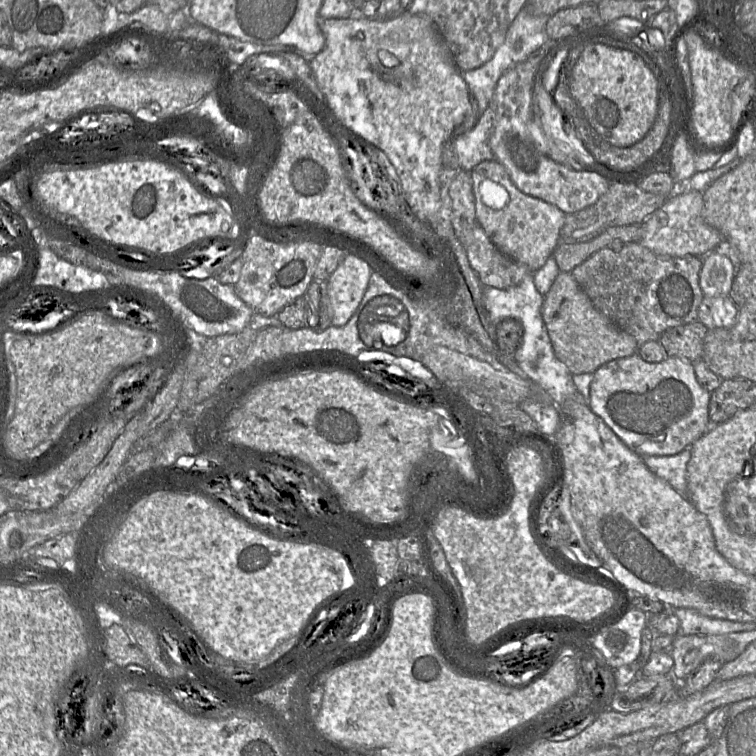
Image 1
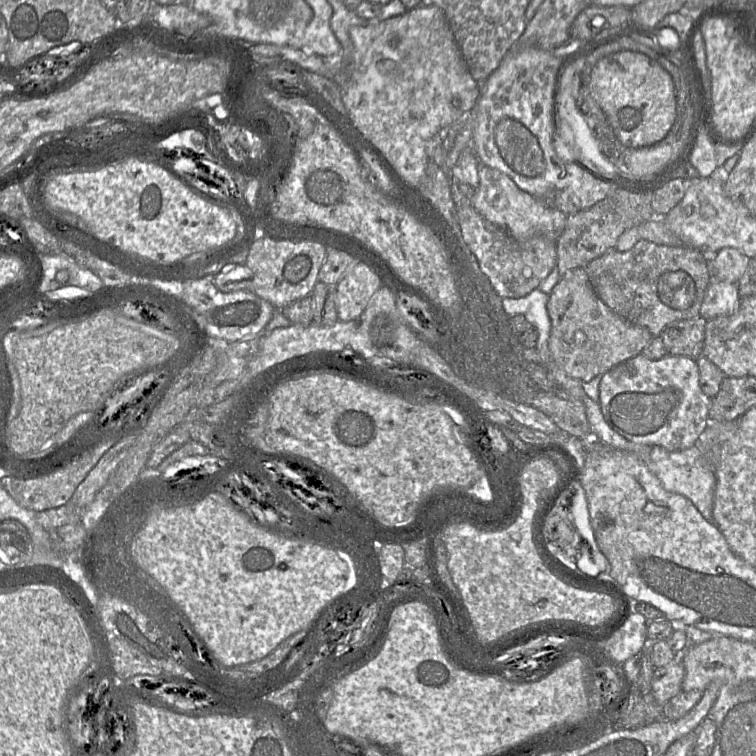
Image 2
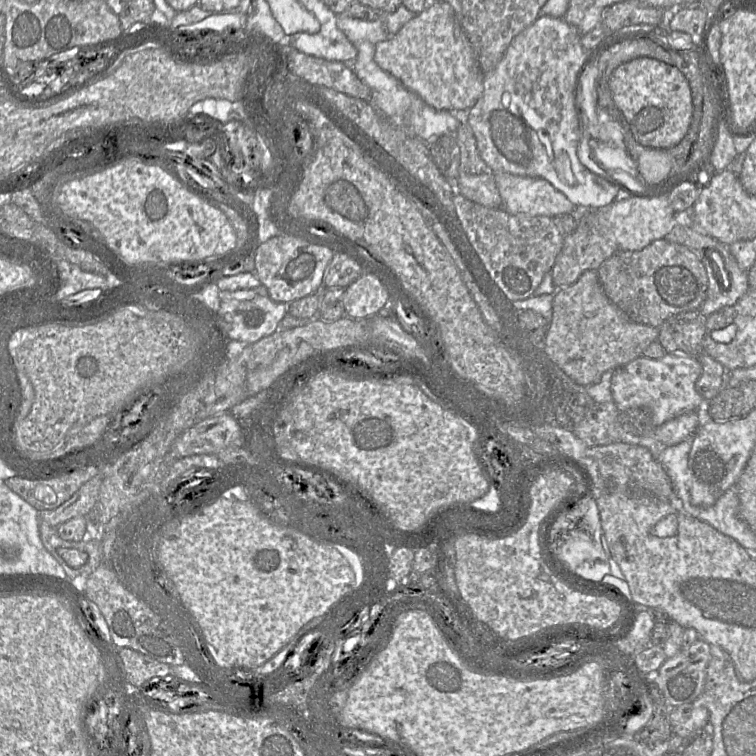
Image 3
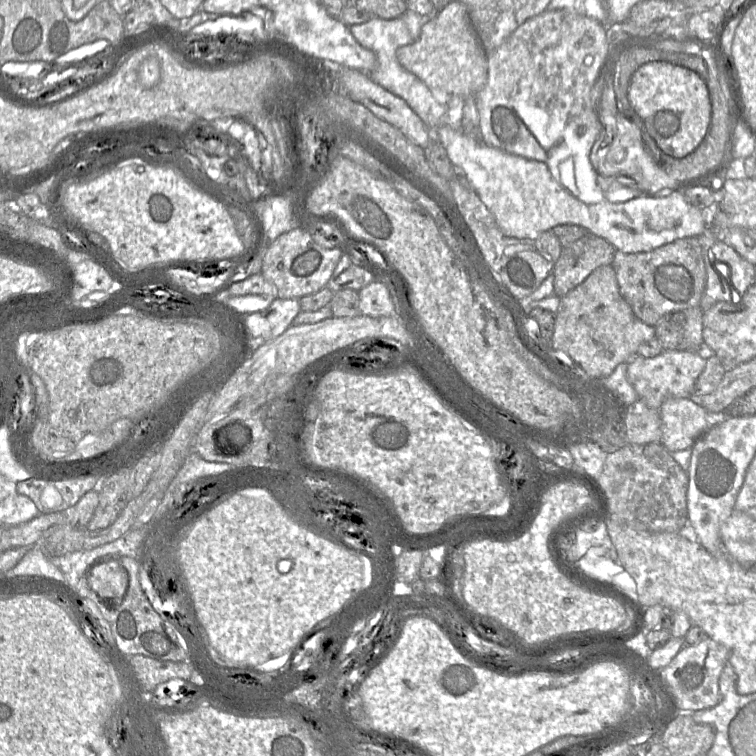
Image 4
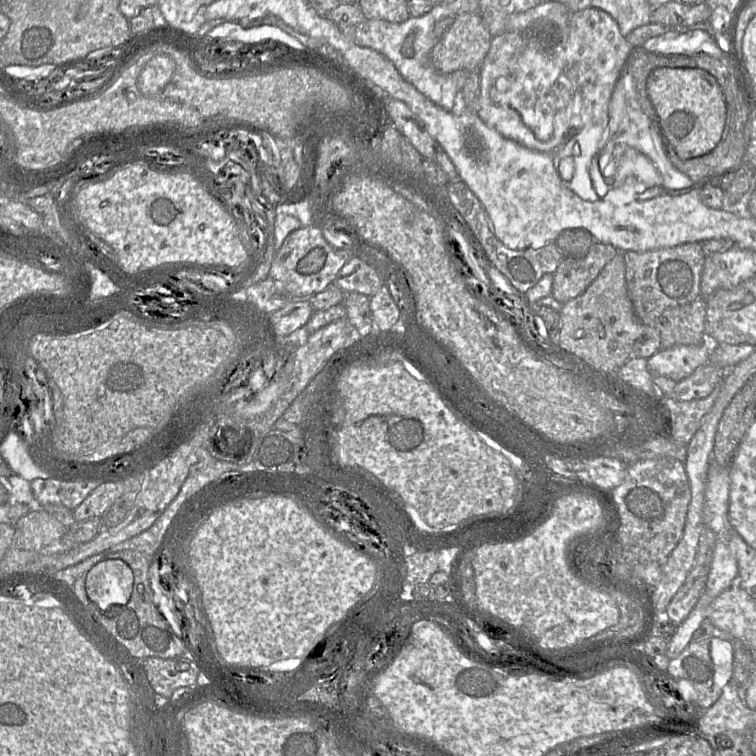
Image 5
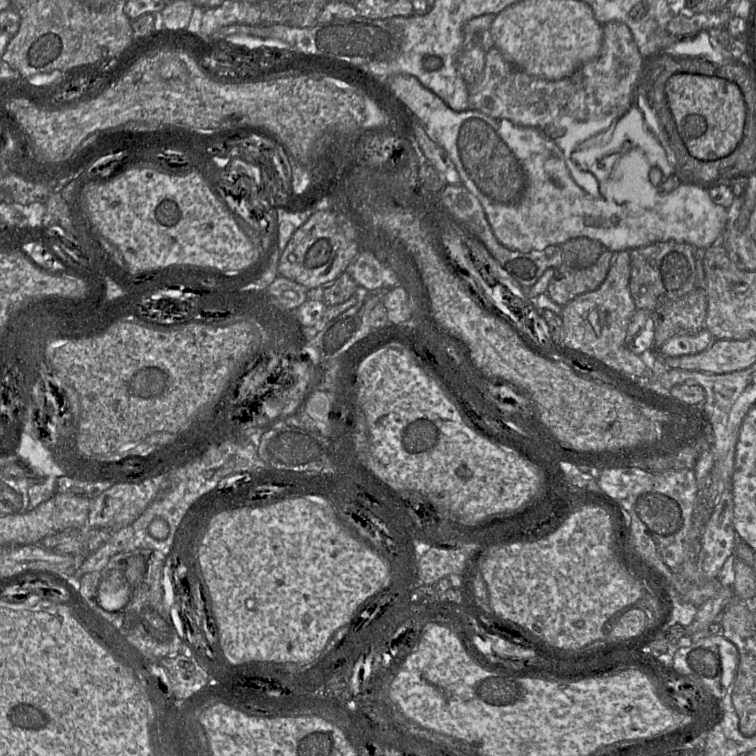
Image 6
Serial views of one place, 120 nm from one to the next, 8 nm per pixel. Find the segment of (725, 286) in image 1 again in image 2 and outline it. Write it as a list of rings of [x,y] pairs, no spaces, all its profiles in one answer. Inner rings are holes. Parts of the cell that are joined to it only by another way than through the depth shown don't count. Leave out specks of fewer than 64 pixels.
[[[723,248],[708,257],[710,283],[737,283],[744,274],[750,258],[736,248]]]

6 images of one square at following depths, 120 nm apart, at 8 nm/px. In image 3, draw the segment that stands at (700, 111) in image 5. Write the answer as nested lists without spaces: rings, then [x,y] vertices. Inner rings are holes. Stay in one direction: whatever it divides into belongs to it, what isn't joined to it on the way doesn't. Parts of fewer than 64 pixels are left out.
[[[638,57],[613,71],[609,88],[638,144],[645,148],[669,149],[687,134],[693,115],[692,94],[689,82],[676,67],[650,57]]]

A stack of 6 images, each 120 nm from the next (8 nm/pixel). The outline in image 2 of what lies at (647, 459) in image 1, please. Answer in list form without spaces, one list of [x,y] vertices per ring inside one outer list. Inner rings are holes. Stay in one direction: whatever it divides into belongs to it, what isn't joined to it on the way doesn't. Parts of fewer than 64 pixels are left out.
[[[698,443],[682,451],[667,451],[652,446],[650,470],[658,477],[663,487],[670,492],[680,494],[693,503],[707,521],[712,520],[715,476],[712,467]]]

